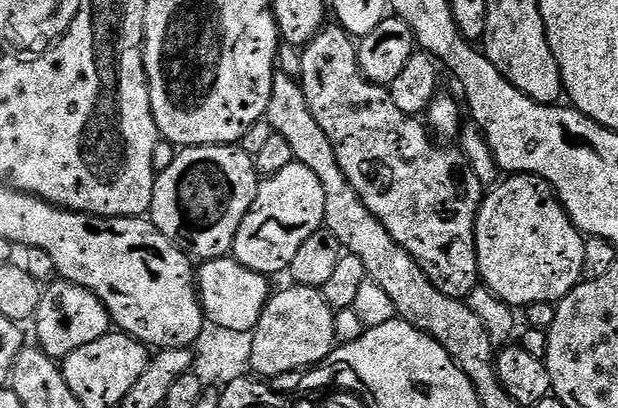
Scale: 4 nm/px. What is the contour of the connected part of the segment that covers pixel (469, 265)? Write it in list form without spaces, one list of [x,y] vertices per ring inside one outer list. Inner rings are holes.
[[[325,26],[318,37],[301,50],[300,56],[302,73],[298,82],[304,91],[306,105],[310,105],[314,121],[322,125],[322,133],[330,137],[334,157],[338,157],[338,165],[342,165],[342,173],[346,173],[354,193],[358,193],[366,209],[370,209],[370,213],[386,225],[390,237],[394,237],[394,241],[398,241],[398,245],[406,249],[418,265],[422,265],[426,277],[430,277],[442,293],[467,300],[480,278],[476,256],[476,218],[486,187],[480,182],[478,173],[474,173],[463,150],[437,141],[417,116],[402,113],[402,109],[394,105],[392,92],[387,86],[371,83],[361,73],[357,40],[341,26]]]

